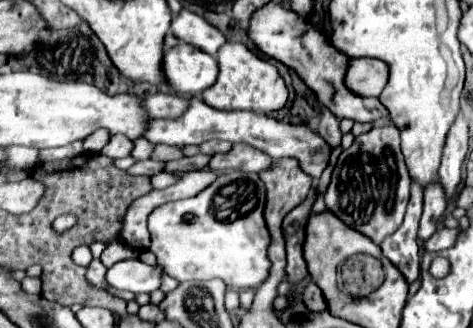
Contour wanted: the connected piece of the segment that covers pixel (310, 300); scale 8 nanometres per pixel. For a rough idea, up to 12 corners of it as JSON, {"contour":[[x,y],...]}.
{"contour":[[310,282],[302,302],[312,312],[322,312],[326,300],[322,290]]}

